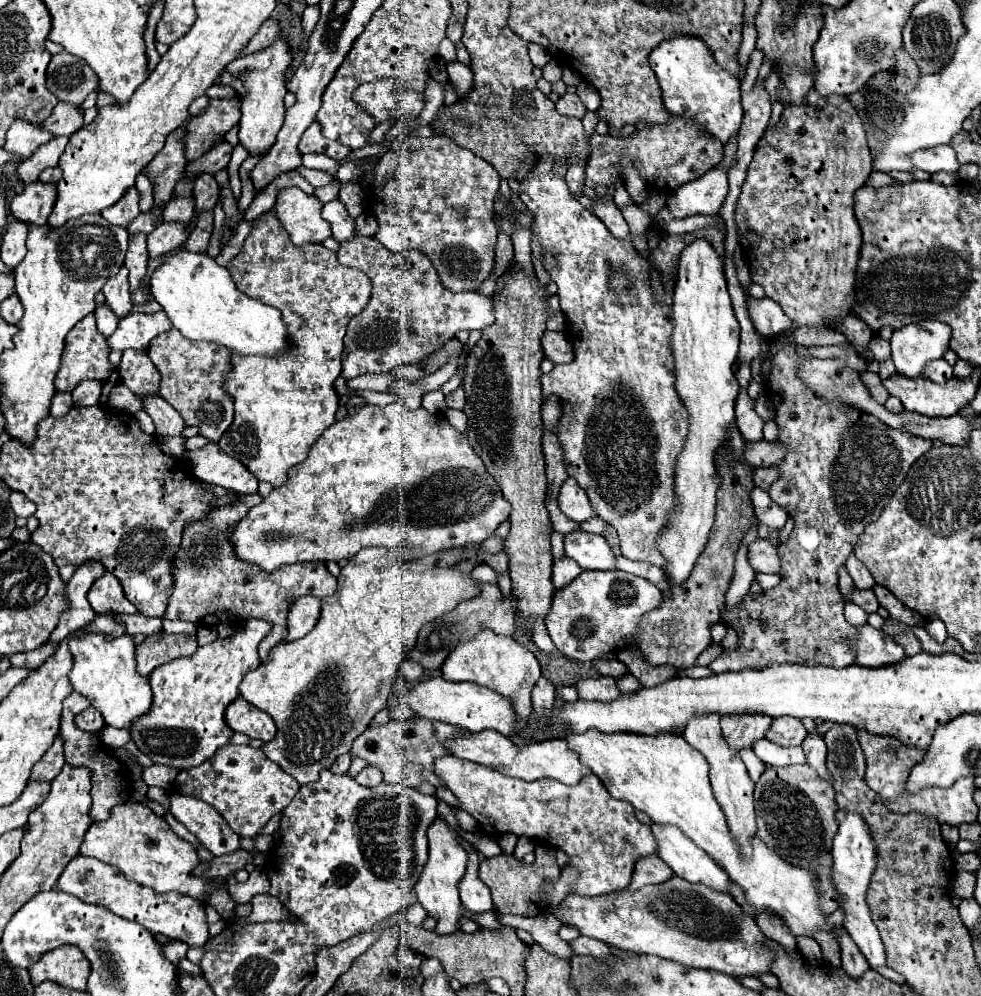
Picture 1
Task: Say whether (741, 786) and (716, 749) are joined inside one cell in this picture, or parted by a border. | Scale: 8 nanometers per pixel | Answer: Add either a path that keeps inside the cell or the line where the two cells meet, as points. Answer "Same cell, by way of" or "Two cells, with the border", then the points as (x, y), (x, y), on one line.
Same cell, by way of (731, 767)

